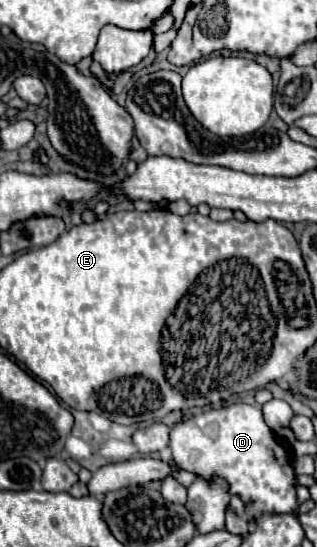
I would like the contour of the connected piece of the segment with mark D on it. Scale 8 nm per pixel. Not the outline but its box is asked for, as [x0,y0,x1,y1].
[171,405,295,517]

